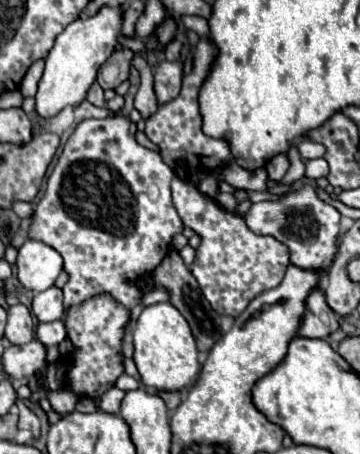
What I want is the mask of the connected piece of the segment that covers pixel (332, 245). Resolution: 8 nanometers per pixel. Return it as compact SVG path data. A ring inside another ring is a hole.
M310 184L294 188L280 200L264 200L252 204L244 214L244 220L254 234L274 236L278 242L286 244L290 250L290 264L304 270L314 270L320 276L328 272L332 258L338 252L340 212L334 206L322 202Z

